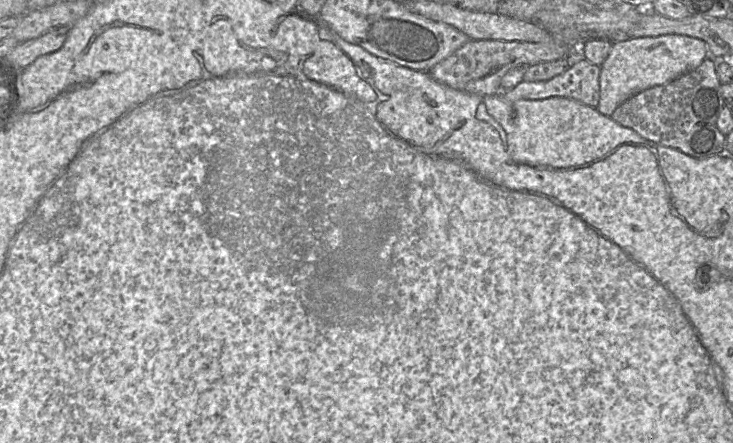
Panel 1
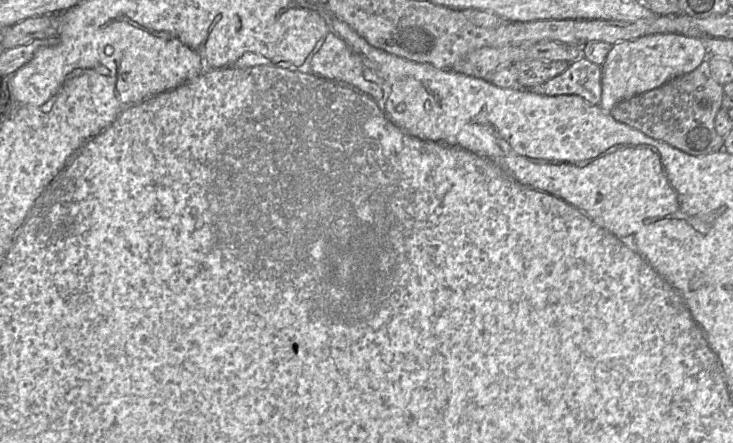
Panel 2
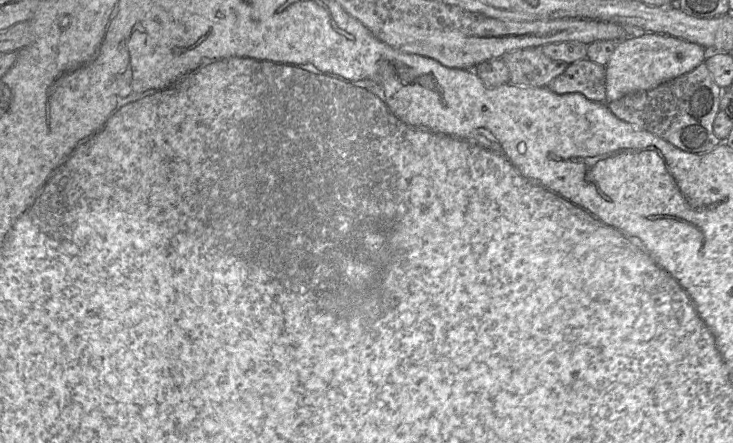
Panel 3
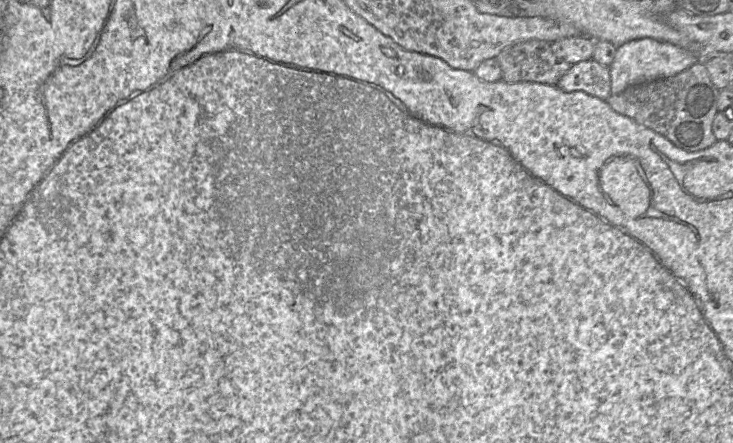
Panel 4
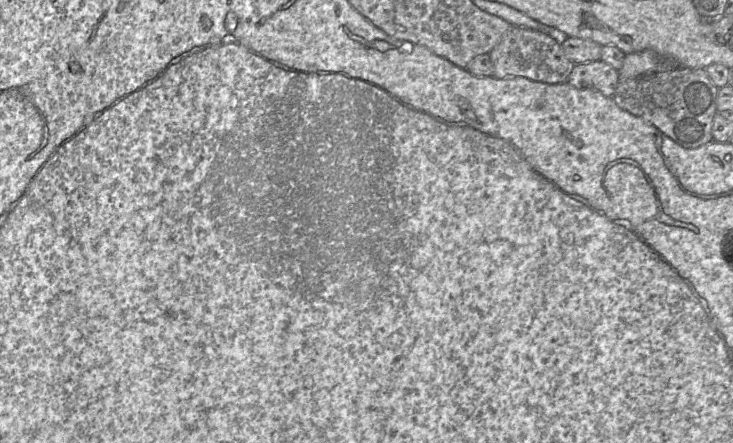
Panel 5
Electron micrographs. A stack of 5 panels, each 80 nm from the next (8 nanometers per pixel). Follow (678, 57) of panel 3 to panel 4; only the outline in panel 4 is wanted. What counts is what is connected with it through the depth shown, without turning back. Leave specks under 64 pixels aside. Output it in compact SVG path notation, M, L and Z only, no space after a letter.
M641 38L629 41L617 47L615 58L609 66L611 95L621 93L627 88L674 76L699 61L691 51L677 45L653 38Z

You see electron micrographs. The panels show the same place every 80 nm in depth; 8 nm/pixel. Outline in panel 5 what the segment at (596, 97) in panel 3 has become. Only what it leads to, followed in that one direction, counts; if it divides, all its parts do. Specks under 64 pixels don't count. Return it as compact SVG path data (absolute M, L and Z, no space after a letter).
M603 61L576 64L566 83L612 97L619 84L618 70Z

